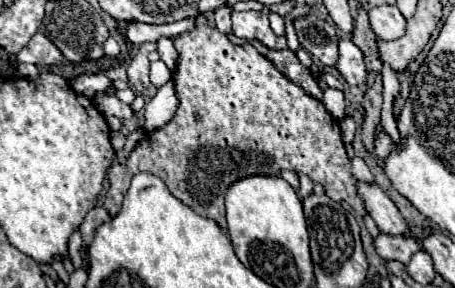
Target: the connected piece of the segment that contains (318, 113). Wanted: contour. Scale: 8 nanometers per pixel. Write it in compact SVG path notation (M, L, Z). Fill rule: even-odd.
M197 16L197 26L173 40L179 52L179 64L175 70L175 90L179 96L179 108L169 124L149 132L131 152L127 164L117 164L107 170L109 190L105 196L105 210L115 216L121 210L121 202L127 194L129 182L139 172L149 172L161 178L171 194L183 204L191 206L199 216L211 218L227 232L225 222L225 194L227 188L247 176L279 176L281 170L295 170L307 174L313 182L323 184L329 198L335 202L345 200L359 216L365 216L365 204L357 190L357 178L351 172L351 160L347 158L339 122L327 112L327 108L301 86L285 78L271 60L261 56L249 42L243 46L231 44L225 34L207 24L205 16Z

